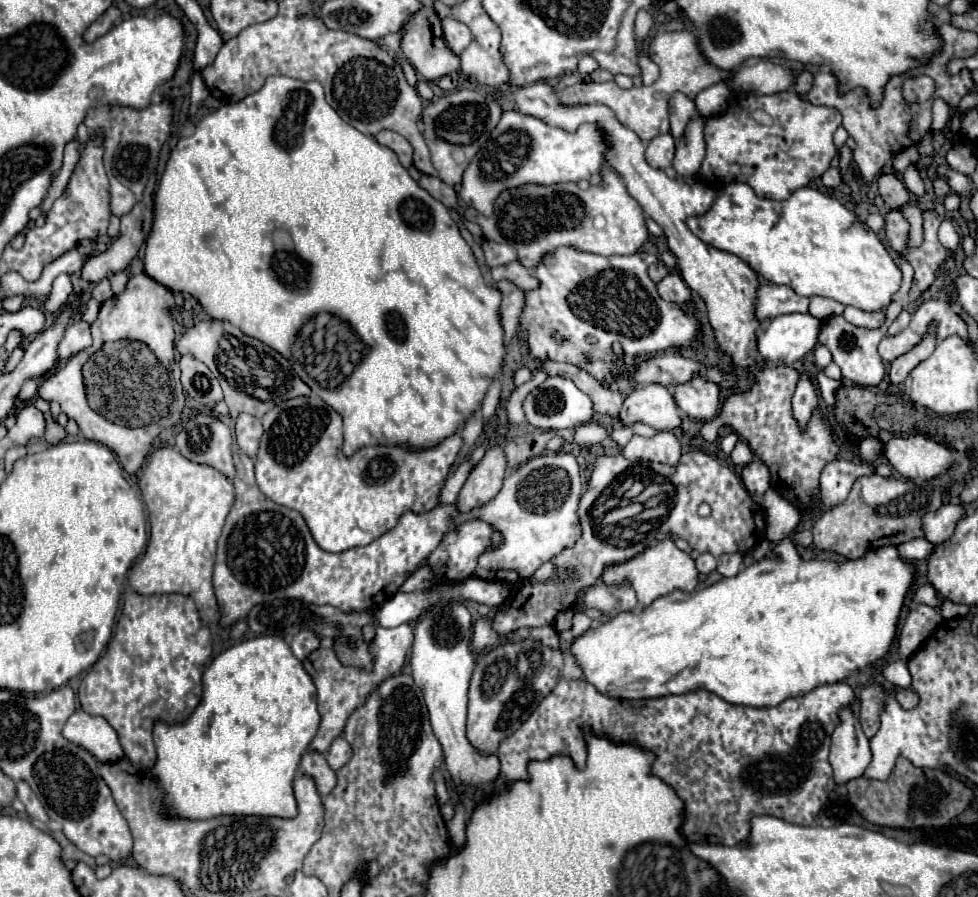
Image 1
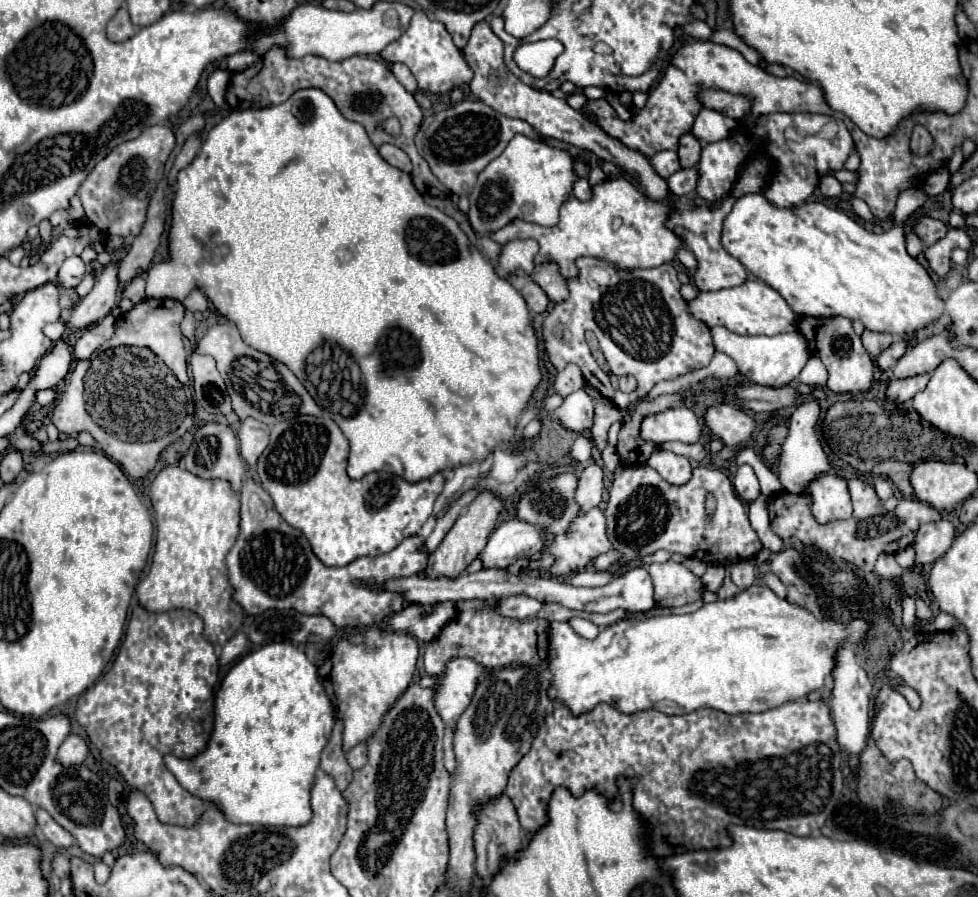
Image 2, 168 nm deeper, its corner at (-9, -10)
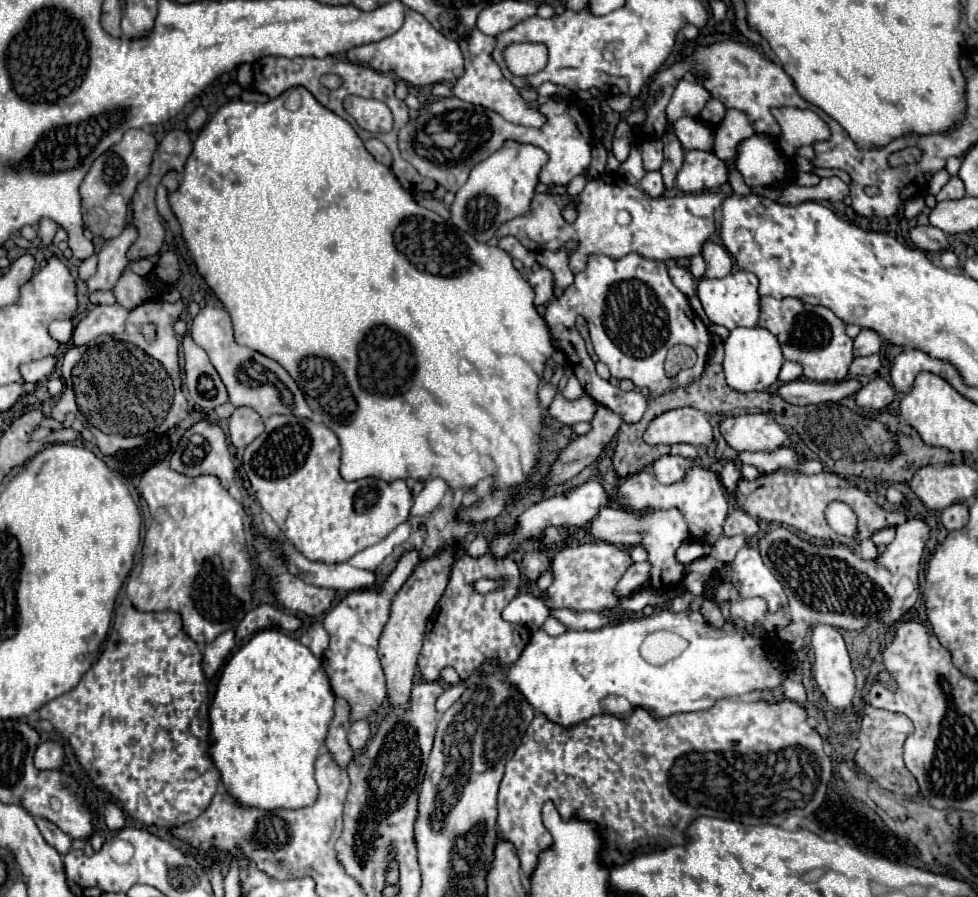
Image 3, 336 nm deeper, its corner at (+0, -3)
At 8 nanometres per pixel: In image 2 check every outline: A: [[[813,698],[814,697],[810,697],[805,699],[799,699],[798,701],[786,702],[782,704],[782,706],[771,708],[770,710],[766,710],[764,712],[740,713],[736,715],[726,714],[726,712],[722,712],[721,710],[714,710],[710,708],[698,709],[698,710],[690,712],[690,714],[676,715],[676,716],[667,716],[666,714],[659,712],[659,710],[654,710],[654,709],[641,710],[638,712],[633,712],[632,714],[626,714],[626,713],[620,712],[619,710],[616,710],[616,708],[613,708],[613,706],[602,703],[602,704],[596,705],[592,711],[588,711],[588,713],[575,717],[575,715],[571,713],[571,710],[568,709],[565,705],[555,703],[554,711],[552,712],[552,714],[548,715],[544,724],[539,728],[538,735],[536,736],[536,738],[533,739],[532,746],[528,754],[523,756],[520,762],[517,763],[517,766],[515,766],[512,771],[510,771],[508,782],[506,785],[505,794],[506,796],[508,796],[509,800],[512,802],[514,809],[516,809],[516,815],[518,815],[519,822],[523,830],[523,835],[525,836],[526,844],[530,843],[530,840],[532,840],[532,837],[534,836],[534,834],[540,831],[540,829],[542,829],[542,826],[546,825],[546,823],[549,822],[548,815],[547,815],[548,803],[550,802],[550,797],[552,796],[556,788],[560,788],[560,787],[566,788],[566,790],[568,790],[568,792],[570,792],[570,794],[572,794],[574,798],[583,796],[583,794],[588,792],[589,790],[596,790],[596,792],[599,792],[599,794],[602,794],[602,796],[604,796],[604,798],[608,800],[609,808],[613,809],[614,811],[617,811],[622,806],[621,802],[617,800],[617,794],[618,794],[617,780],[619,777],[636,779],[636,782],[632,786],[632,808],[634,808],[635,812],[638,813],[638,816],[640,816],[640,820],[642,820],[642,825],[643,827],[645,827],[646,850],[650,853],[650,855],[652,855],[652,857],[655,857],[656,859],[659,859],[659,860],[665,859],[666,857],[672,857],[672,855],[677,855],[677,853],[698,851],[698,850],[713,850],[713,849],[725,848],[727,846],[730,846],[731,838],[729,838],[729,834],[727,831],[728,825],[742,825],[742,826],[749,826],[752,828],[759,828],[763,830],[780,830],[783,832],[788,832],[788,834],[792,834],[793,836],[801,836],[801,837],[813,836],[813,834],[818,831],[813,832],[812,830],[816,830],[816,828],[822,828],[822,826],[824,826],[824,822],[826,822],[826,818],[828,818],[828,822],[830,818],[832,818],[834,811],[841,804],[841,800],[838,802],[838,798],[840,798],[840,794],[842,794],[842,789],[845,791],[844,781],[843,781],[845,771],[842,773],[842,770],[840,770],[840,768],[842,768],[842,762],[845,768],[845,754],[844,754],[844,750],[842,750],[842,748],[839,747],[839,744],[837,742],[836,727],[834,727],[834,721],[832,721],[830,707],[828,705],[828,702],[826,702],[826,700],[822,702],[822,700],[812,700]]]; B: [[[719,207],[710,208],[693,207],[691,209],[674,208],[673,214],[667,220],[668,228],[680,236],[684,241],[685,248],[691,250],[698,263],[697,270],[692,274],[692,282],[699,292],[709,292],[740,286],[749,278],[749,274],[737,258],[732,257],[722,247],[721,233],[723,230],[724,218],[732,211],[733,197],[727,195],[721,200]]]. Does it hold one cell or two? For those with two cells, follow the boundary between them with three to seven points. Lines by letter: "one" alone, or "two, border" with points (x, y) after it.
A: one
B: one

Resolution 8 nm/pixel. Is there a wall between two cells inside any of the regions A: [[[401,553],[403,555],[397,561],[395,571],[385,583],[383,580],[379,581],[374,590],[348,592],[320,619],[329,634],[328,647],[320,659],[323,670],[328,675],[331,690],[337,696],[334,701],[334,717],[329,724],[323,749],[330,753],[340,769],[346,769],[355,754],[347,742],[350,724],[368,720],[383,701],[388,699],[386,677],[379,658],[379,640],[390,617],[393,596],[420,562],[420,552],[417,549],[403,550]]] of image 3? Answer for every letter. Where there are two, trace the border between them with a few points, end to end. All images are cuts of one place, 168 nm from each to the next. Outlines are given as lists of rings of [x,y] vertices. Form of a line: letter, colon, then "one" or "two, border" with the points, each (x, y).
A: two, border (337, 697), (341, 697), (346, 702), (349, 708), (348, 720), (350, 723)

